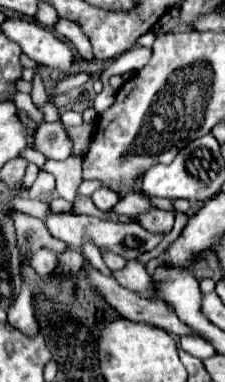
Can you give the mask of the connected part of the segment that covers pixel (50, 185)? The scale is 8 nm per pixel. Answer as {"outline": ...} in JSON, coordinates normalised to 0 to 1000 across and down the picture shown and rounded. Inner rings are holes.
{"outline":[[[173,448],[173,458],[164,458],[164,474],[138,484],[138,500],[129,500],[129,510],[147,516],[147,521],[173,521],[173,516],[191,516],[200,505],[218,505],[218,500],[236,500],[249,490],[244,463],[227,458],[227,453],[209,453],[209,448]]]}

